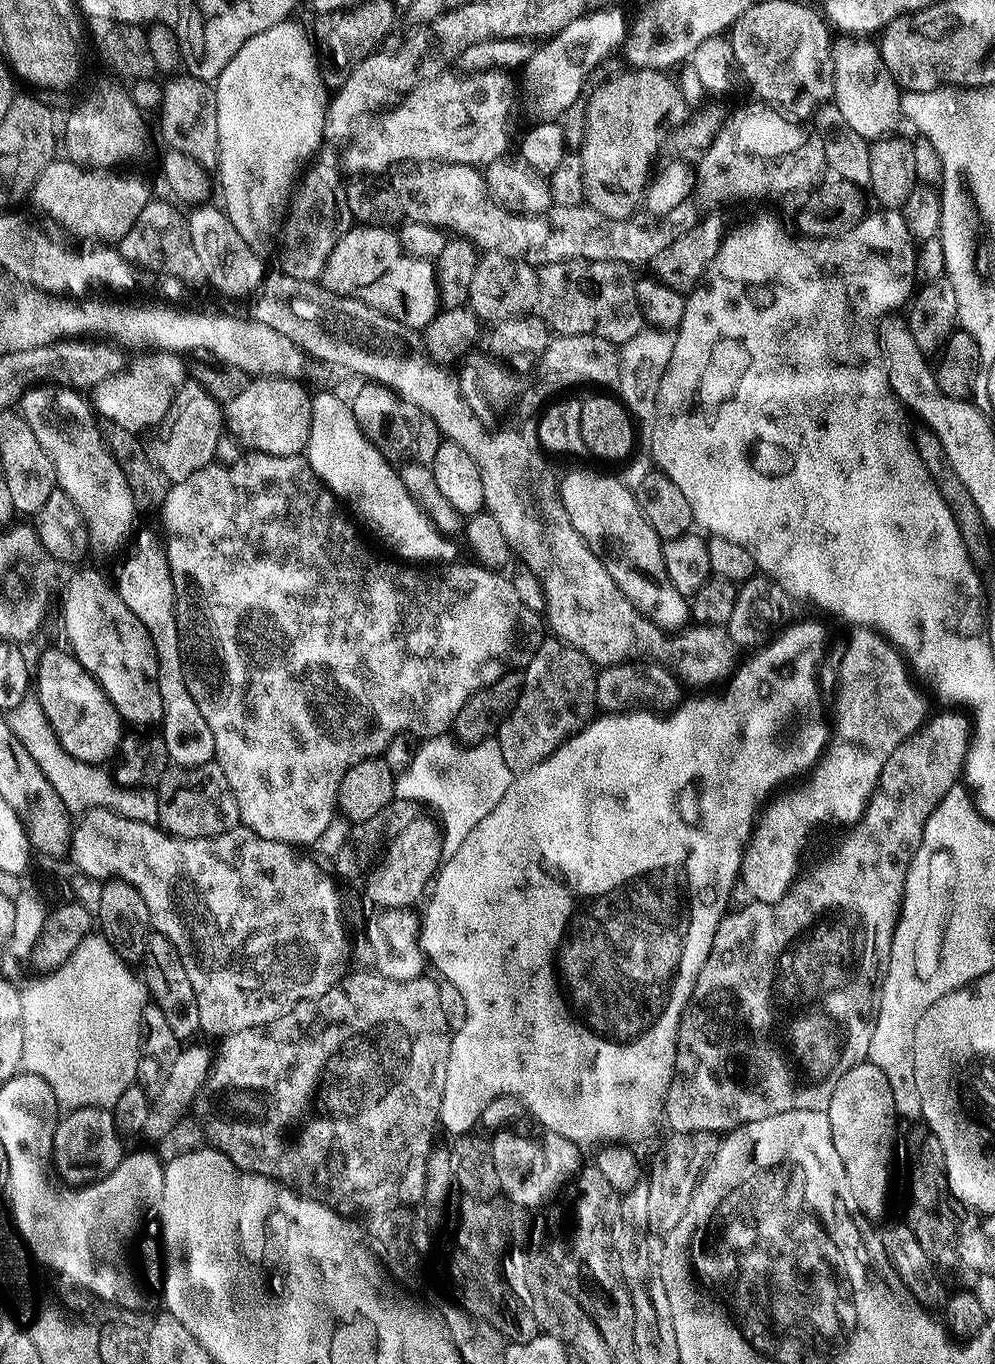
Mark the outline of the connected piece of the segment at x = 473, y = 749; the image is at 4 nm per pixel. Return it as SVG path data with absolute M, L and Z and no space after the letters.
M441 734L425 739L417 747L413 762L397 775L395 797L406 802L429 804L440 814L441 853L450 857L462 846L470 831L494 810L515 777L495 738L465 746L451 735Z

